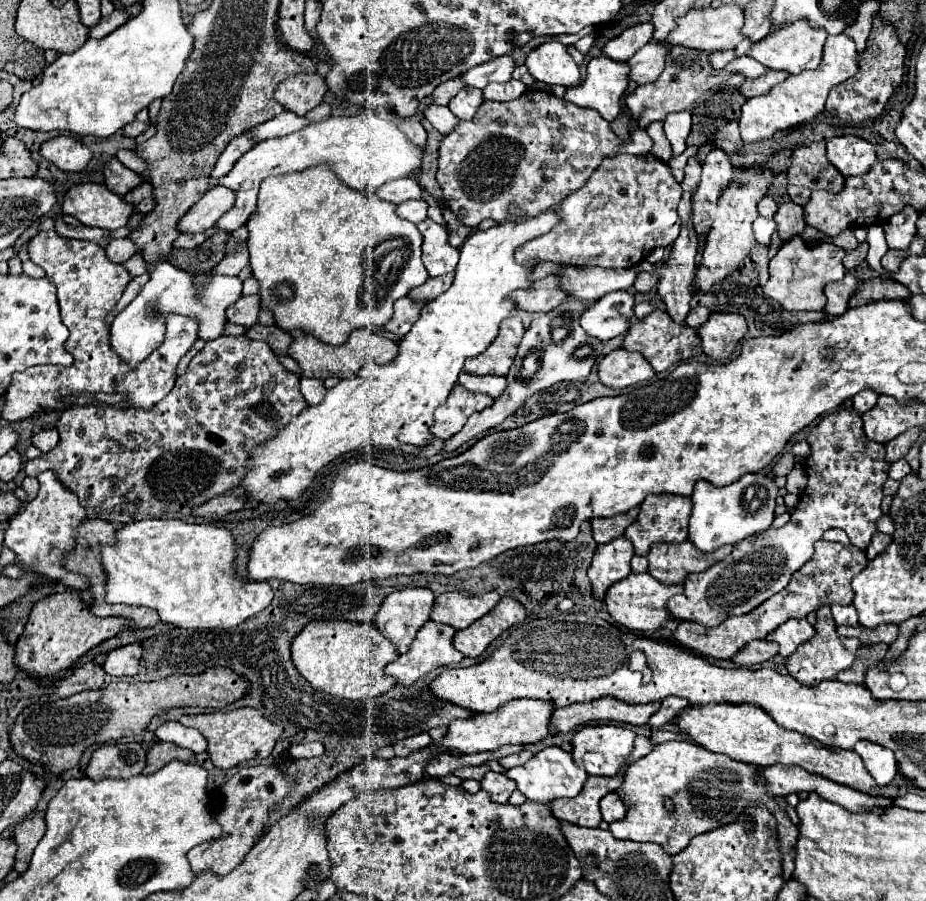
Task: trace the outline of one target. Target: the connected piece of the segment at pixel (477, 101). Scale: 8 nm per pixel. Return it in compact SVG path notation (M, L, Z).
M466 87L462 89L454 99L450 99L448 107L450 111L458 117L458 119L472 119L478 111L478 107L484 101L484 93L482 89L474 89L474 87Z

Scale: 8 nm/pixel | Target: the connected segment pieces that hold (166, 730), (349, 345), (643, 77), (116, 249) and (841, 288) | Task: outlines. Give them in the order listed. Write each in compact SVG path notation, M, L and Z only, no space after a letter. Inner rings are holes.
M166 721L166 723L162 723L156 729L156 737L160 741L170 741L170 743L176 743L180 747L192 749L194 753L202 753L208 747L204 735L198 729L186 727L182 723L178 723L178 721Z
M354 329L348 335L348 341L344 345L338 345L338 347L322 343L320 339L316 339L310 333L302 333L302 337L296 337L292 341L292 345L288 347L288 355L298 361L302 377L318 377L318 379L338 377L338 379L344 379L344 377L356 375L358 369L366 361L374 361L378 365L388 363L396 355L396 343L390 341L388 337L372 331L372 329Z
M650 41L634 57L630 57L630 61L628 61L628 65L630 65L628 79L638 83L638 85L646 85L646 83L656 81L660 77L662 69L664 69L666 55L668 55L668 49Z
M114 239L108 247L106 247L106 255L114 261L114 263L124 263L128 261L132 255L136 253L136 247L130 239Z
M846 273L846 277L842 281L826 285L824 295L828 297L828 301L826 301L826 309L824 311L828 315L836 315L836 317L842 315L848 309L850 297L858 291L858 285L860 285L860 279L854 277L852 273Z

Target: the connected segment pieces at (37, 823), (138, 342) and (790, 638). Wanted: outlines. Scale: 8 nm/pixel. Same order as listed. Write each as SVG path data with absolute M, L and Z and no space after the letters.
M42 817L24 819L22 823L18 823L14 827L14 841L18 845L16 859L14 859L14 869L18 873L24 873L28 869L32 851L36 849L38 841L44 837L44 831L46 831L46 823L44 823Z
M146 263L150 281L140 291L140 295L122 311L116 315L110 327L112 337L112 349L128 363L138 365L142 359L146 359L164 337L164 317L168 313L180 313L188 317L196 317L200 323L198 337L204 341L212 341L218 335L222 335L222 327L226 323L226 307L236 303L242 295L242 281L238 277L226 277L226 275L214 275L210 283L196 293L192 275L170 265L170 263Z
M790 619L782 627L774 629L768 639L776 641L780 645L780 655L788 659L798 645L804 641L810 641L816 635L816 629L806 621L806 619Z

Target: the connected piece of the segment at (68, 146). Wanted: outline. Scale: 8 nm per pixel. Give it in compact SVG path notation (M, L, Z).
M58 135L48 139L40 147L40 153L44 159L54 163L62 171L82 171L92 159L92 151L84 143L68 135Z

